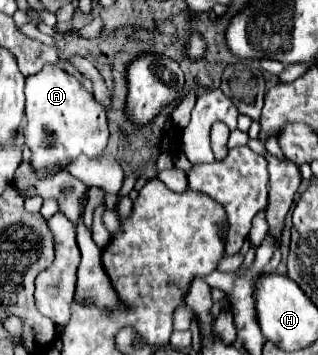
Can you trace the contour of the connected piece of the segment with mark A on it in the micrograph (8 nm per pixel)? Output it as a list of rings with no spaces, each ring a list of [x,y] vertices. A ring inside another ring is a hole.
[[[45,66],[39,74],[27,78],[25,84],[25,120],[23,138],[31,150],[33,172],[51,172],[71,164],[79,156],[99,158],[107,146],[109,128],[103,106],[79,84],[79,80],[67,74],[61,66]]]

